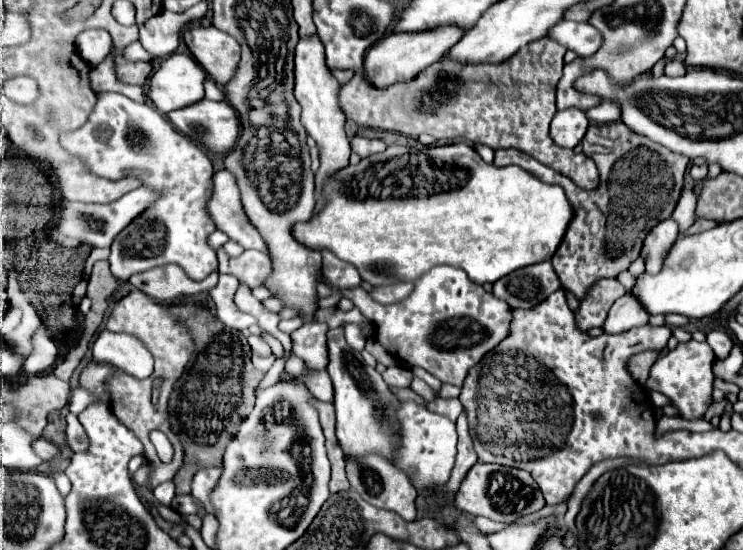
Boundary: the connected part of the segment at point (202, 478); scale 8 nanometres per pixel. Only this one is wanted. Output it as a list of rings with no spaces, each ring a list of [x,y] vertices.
[[[202,469],[192,479],[192,497],[196,497],[208,513],[214,513],[214,507],[210,503],[210,493],[216,489],[220,475],[222,475],[220,469]]]

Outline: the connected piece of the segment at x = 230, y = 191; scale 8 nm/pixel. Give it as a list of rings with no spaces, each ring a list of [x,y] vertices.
[[[226,169],[214,175],[214,193],[208,203],[208,213],[210,217],[214,217],[216,227],[228,233],[232,241],[238,241],[244,249],[256,249],[268,255],[268,247],[262,235],[250,223],[242,207],[236,177]]]

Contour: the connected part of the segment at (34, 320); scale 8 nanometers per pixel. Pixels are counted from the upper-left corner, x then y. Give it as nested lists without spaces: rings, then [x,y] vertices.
[[[26,309],[24,317],[22,317],[22,323],[8,335],[8,341],[12,343],[14,351],[18,355],[22,355],[24,359],[32,353],[32,335],[34,335],[38,323],[40,323],[40,319],[38,319],[36,311],[34,309]]]

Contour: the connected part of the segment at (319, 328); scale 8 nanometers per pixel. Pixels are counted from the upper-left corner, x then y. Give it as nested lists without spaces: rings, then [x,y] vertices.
[[[306,323],[294,333],[290,333],[292,353],[300,357],[308,369],[322,371],[328,365],[328,347],[326,347],[326,323]]]

